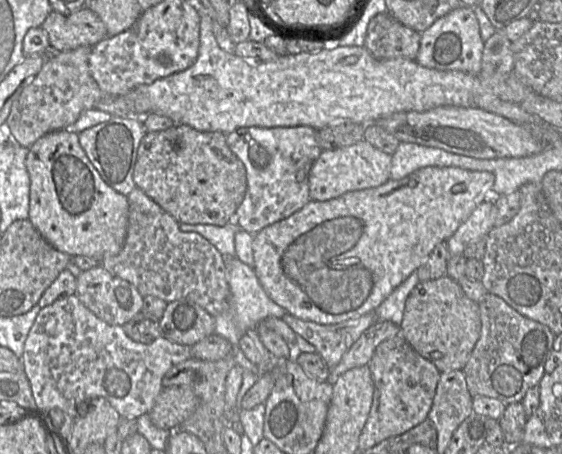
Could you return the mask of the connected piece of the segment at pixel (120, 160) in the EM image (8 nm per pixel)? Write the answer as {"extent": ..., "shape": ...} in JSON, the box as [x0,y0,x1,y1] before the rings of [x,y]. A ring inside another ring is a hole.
{"extent":[78,117,147,196],"shape":[[[112,117],[78,134],[79,142],[102,179],[116,192],[127,196],[135,187],[133,180],[137,152],[147,133],[142,117]]]}

